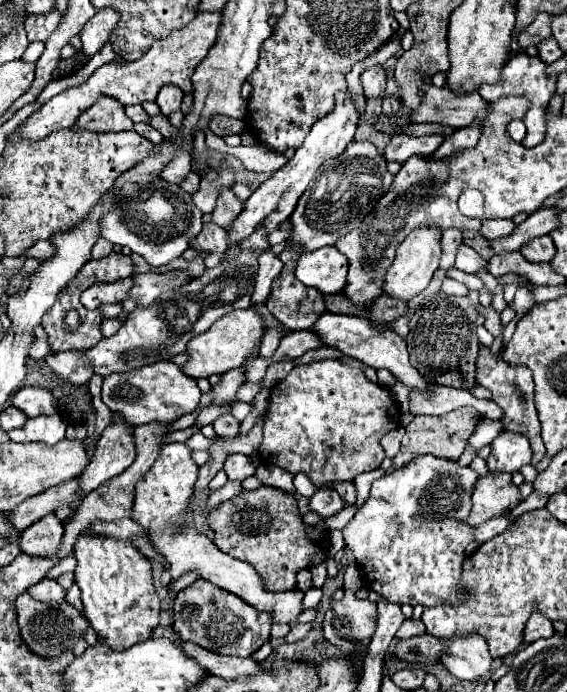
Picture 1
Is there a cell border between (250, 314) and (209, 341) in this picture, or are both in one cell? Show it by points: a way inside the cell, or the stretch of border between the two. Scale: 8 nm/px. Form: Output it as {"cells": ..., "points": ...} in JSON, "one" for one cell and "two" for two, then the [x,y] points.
{"cells":"one","points":[[230,331]]}

